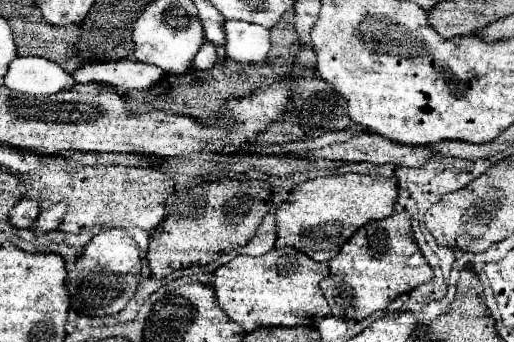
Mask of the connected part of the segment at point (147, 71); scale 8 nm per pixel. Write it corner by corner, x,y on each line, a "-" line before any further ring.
116,61
114,65
84,65
72,73
78,83
106,83
122,89
148,89
158,83
162,71
138,61

